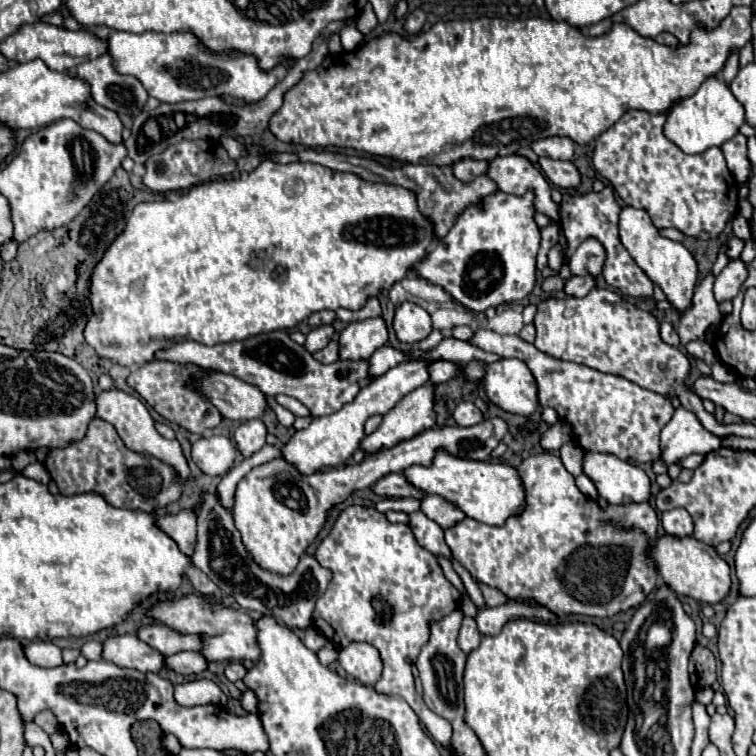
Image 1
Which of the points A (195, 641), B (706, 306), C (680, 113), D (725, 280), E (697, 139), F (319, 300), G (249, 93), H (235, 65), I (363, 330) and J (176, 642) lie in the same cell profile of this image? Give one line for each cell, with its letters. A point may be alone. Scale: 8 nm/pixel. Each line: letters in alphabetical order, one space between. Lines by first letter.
A J
B
C E
D
F
G H
I

